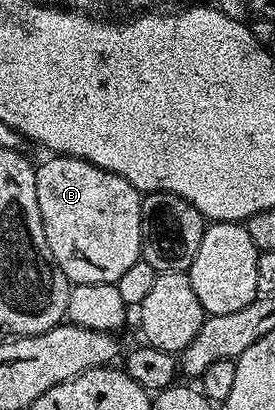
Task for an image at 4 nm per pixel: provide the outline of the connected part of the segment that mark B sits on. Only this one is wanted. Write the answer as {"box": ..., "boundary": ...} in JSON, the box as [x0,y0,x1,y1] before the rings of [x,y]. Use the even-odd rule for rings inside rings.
{"box":[35,154,142,285],"boundary":[[[53,154],[42,164],[36,165],[35,174],[35,194],[39,194],[39,214],[43,214],[43,234],[47,234],[47,246],[63,274],[69,279],[70,285],[75,284],[116,284],[119,278],[123,278],[123,273],[130,266],[135,266],[135,262],[141,259],[141,198],[142,193],[138,192],[127,178],[115,174],[111,170],[103,170],[86,160],[80,160],[77,156],[63,156]]]}

